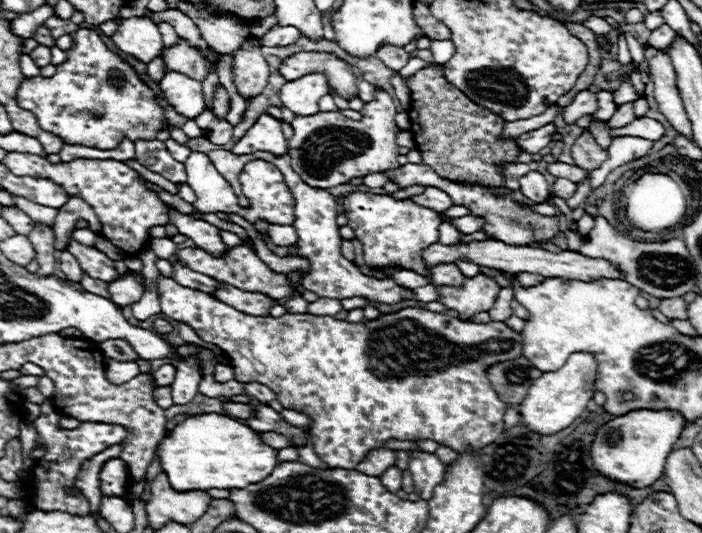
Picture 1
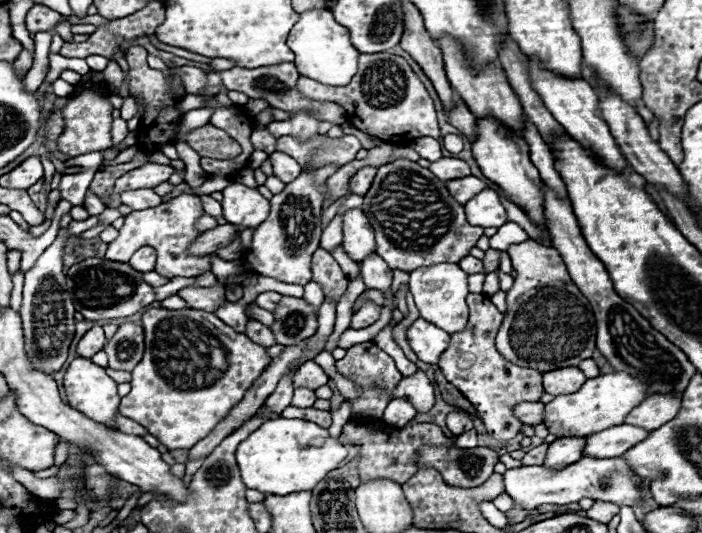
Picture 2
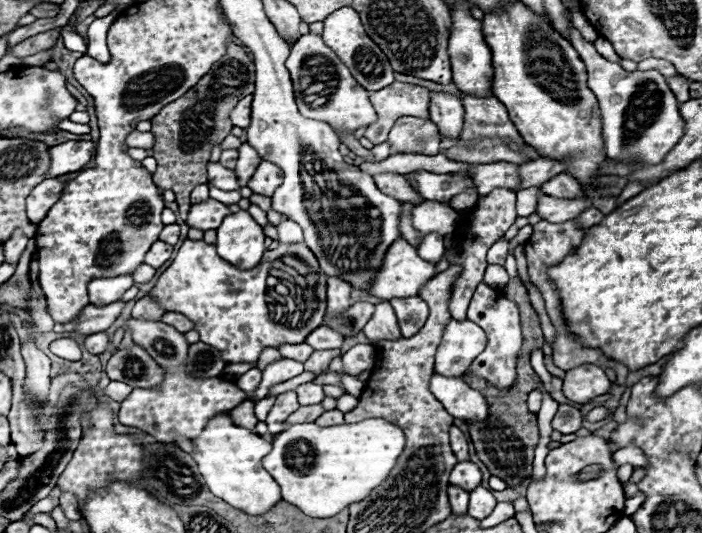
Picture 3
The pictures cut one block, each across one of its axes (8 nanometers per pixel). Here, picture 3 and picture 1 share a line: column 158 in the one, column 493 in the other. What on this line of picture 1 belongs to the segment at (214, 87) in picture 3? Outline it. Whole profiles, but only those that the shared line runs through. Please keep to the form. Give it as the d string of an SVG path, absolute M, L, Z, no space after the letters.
M422 68L408 80L408 86L412 90L412 104L408 110L412 122L410 132L424 164L446 180L502 188L504 176L498 172L498 164L518 162L518 154L522 152L516 140L500 140L506 120L478 106L464 96L464 92L454 88L444 78L444 68Z

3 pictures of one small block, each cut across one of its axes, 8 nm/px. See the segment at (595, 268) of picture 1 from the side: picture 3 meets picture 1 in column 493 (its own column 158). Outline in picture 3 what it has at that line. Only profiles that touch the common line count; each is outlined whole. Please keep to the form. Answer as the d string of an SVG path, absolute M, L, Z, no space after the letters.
M158 240L158 242L154 242L152 248L148 250L144 262L150 264L152 268L160 268L160 266L170 258L170 254L172 254L172 246L166 244L166 242L160 242L160 240Z

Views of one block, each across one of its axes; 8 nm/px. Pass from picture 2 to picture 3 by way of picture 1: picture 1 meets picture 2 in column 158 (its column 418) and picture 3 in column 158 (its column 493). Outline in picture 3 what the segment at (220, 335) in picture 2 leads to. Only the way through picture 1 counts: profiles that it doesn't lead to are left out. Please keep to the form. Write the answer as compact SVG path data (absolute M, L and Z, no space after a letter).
M130 320L132 340L140 344L164 370L164 388L142 388L132 390L132 394L122 402L122 408L118 412L118 418L126 426L136 426L144 430L146 434L154 436L162 444L174 444L176 438L194 438L198 436L212 416L230 412L240 402L246 400L246 394L230 380L224 380L220 376L214 378L194 378L186 372L186 350L188 342L182 332L178 332L174 326L168 326L164 322L144 322L144 320Z

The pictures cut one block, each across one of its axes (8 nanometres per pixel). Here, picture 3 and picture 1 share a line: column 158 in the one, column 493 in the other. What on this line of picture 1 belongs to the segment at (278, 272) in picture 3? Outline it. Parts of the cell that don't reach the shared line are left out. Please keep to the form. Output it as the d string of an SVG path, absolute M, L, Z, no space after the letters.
M476 274L472 278L464 278L462 286L436 286L438 302L442 302L448 310L456 310L460 320L470 320L478 312L488 312L500 292L500 284L496 278L486 274Z

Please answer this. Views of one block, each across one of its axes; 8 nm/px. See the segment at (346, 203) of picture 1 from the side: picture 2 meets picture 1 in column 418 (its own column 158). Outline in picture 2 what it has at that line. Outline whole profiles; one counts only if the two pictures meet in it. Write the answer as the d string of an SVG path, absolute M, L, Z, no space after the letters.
M182 194L172 198L170 202L162 202L160 206L154 208L146 208L146 210L134 210L126 216L126 222L120 230L120 236L108 244L106 250L106 258L114 260L114 262L130 262L130 256L142 248L142 246L152 246L158 252L158 262L156 262L156 272L168 280L172 278L194 278L200 276L202 272L210 270L210 256L198 258L198 256L190 256L186 254L186 248L190 246L190 242L200 234L194 230L196 220L204 214L202 210L202 202L198 196L192 194Z

